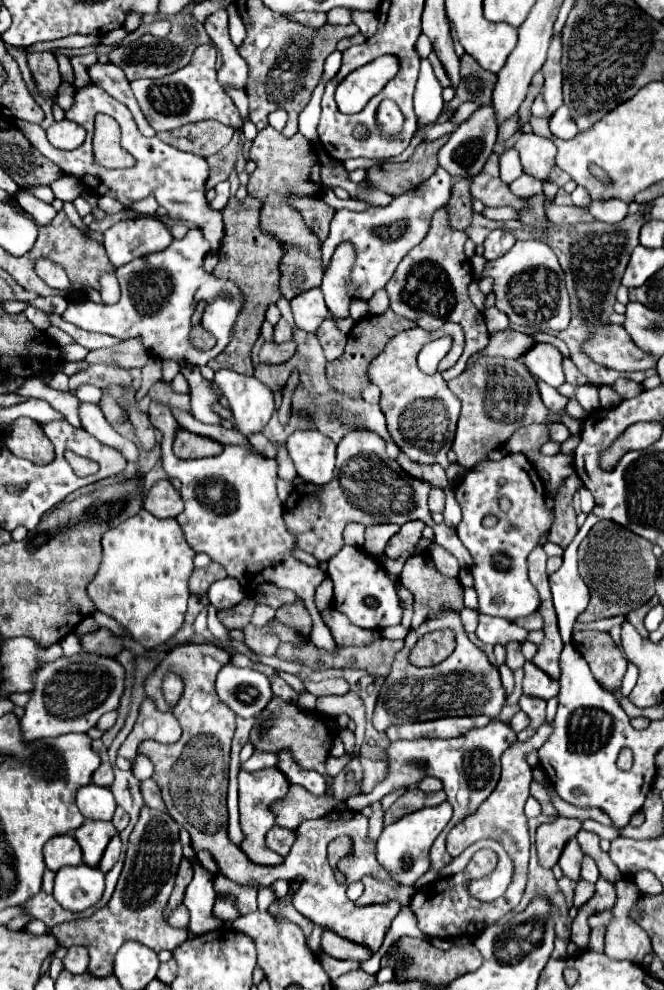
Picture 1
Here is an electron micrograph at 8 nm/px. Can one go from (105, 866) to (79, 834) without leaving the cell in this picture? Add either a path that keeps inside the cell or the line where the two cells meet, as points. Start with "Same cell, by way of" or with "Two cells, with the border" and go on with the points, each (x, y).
Two cells, with the border (98, 866), (100, 859), (102, 859), (102, 855), (104, 854), (106, 847), (108, 846), (108, 843), (114, 837), (119, 836)

